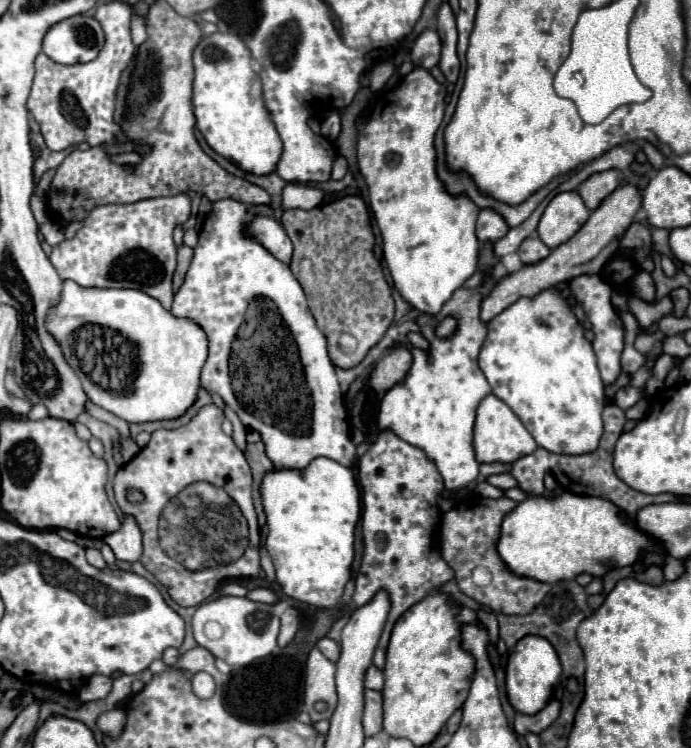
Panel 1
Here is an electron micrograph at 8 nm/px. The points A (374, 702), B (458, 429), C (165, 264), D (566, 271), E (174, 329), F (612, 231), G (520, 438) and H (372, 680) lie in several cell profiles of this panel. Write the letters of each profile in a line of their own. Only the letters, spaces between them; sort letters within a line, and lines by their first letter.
A
B
C
D F
E
G
H

